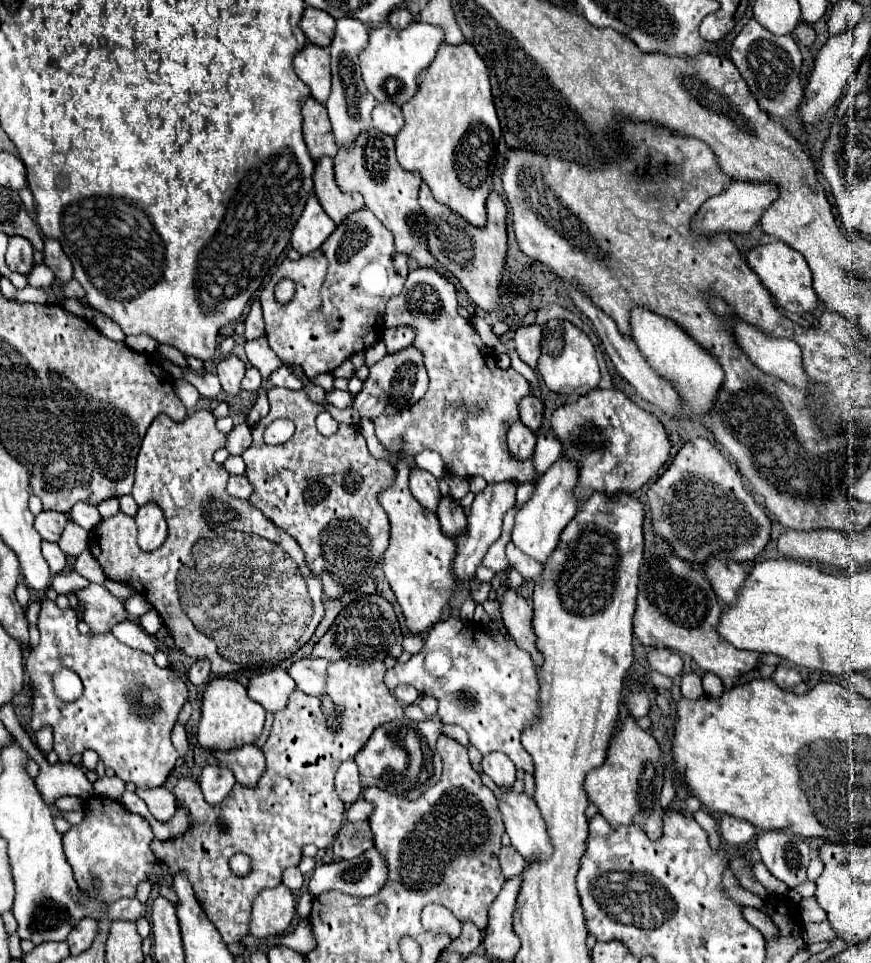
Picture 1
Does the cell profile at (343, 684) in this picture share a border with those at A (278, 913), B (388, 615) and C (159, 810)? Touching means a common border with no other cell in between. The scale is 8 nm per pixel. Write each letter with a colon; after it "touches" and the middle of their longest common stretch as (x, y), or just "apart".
A: touches (252, 903)
B: touches (357, 664)
C: touches (174, 795)

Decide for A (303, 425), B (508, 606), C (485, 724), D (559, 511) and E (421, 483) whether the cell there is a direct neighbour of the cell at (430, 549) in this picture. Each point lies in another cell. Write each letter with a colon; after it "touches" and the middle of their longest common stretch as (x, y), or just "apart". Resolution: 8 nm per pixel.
A: touches (385, 510)
B: apart
C: touches (433, 625)
D: apart
E: touches (415, 498)

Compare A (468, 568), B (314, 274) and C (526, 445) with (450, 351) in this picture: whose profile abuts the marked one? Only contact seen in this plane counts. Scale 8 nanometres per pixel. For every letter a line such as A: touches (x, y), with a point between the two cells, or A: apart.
A: touches (503, 481)
B: touches (392, 298)
C: touches (507, 446)

